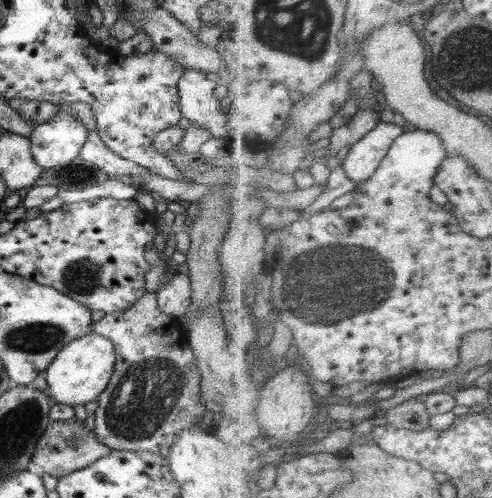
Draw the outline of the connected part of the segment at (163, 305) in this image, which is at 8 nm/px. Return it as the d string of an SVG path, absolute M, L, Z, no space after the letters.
M184 269L176 272L169 282L155 293L158 306L167 315L177 320L186 315L191 307L192 285L190 277Z

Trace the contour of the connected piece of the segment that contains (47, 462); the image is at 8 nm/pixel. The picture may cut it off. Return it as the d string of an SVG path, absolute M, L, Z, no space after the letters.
M74 416L68 420L53 421L49 425L48 429L42 433L34 452L31 454L31 462L43 468L46 474L60 478L72 471L90 466L100 458L108 456L112 451L113 448L106 446L96 436L96 433L87 427L86 422Z

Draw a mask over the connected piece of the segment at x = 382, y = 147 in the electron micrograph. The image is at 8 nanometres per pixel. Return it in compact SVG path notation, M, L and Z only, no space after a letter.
M380 122L375 130L353 145L348 158L343 161L347 176L359 184L369 181L388 158L393 144L402 134L404 126Z

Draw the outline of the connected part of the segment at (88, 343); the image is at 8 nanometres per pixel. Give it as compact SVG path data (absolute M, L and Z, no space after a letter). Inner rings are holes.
M94 332L64 346L46 369L45 379L48 384L46 393L58 404L70 406L86 404L96 400L108 386L114 372L116 353L114 344Z

